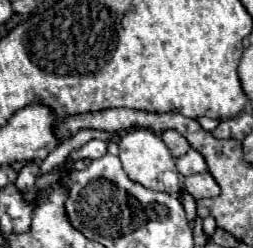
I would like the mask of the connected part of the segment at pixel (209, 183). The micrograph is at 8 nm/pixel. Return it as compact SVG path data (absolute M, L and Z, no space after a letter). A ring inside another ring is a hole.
M197 173L197 175L189 175L185 177L185 189L195 197L195 199L203 199L203 197L217 197L221 193L217 181L213 179L211 173Z

